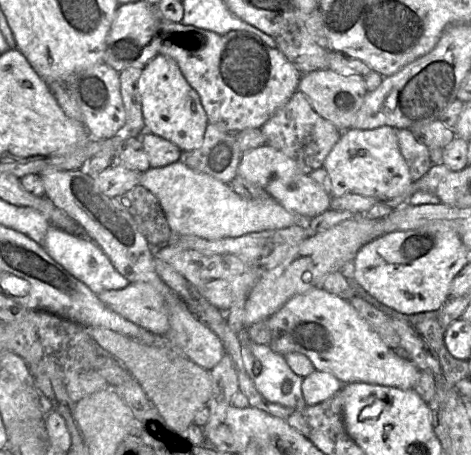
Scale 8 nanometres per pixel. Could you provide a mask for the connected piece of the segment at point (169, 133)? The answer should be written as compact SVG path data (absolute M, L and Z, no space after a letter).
M158 53L142 68L139 93L147 131L167 139L181 151L201 146L208 118L198 93L186 81L172 58Z

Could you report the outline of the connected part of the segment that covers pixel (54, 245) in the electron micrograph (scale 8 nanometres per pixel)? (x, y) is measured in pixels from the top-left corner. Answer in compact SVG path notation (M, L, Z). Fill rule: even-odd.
M50 225L45 233L43 248L59 265L96 295L103 291L123 289L130 283L115 269L103 250L87 237L71 235Z

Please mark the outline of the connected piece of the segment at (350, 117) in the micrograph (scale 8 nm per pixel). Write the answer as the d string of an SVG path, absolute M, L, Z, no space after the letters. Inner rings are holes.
M320 69L302 74L298 90L311 102L314 110L335 125L341 132L350 129L368 90L360 74L341 74L331 69Z

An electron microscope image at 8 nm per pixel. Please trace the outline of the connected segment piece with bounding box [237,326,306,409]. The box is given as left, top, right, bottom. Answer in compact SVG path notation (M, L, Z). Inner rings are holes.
M244 326L240 332L237 332L241 343L241 357L246 373L252 379L256 389L269 402L280 404L289 408L303 409L306 406L303 393L303 378L293 372L285 361L283 355L272 351L269 345L260 345L251 342L248 339L248 327ZM260 361L260 373L254 373L254 362ZM289 384L289 392L284 393L283 386Z

